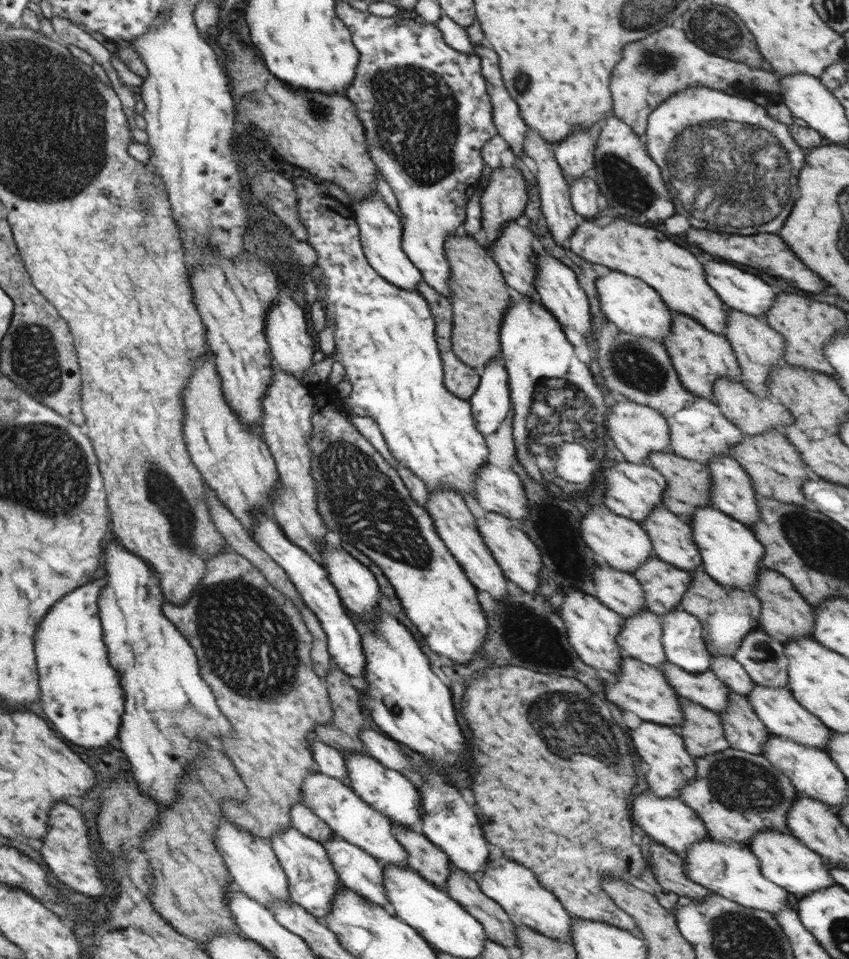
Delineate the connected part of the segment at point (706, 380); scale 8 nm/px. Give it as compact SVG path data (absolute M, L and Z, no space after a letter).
M671 311L671 315L671 329L665 338L664 347L670 355L680 383L684 385L686 391L694 393L694 396L706 398L715 403L714 395L712 395L714 382L718 382L722 378L732 380L732 382L742 380L742 368L738 365L731 342L724 335L708 330L691 316L673 311Z

